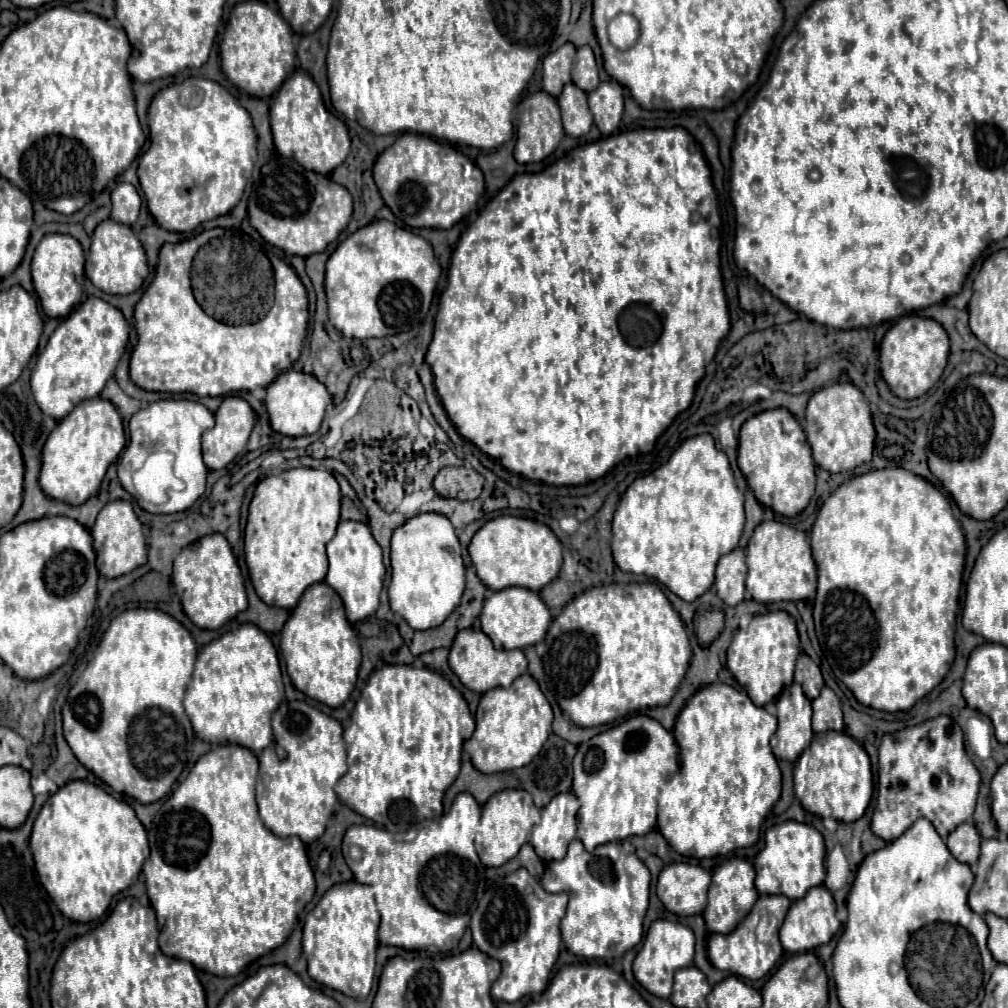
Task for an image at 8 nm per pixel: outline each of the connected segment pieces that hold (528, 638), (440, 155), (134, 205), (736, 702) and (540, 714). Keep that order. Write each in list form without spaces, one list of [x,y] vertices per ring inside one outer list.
[[[508,587],[502,591],[494,591],[484,601],[480,611],[480,629],[490,637],[496,649],[526,649],[530,645],[540,643],[546,637],[550,625],[550,611],[544,605],[542,597],[530,589]]]
[[[414,133],[398,137],[396,143],[376,159],[374,181],[392,213],[416,229],[450,229],[476,207],[484,193],[484,177],[476,163],[448,143]]]
[[[118,183],[112,189],[112,221],[120,221],[122,225],[132,225],[138,219],[142,199],[138,191],[130,183]]]
[[[706,685],[688,699],[674,725],[680,771],[658,789],[658,831],[676,853],[692,859],[708,859],[752,847],[758,841],[760,825],[780,797],[780,767],[768,743],[774,731],[776,717],[764,707],[754,705],[746,691],[730,685]]]
[[[520,675],[510,687],[490,689],[482,695],[476,711],[474,735],[464,743],[472,765],[480,773],[512,771],[528,765],[540,753],[552,729],[552,707],[542,695],[538,683],[528,675]]]

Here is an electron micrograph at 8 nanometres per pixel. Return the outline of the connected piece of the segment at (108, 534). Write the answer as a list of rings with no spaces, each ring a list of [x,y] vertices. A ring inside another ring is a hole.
[[[110,501],[102,507],[102,511],[96,517],[96,525],[92,527],[92,539],[96,549],[96,563],[100,569],[100,575],[114,579],[120,575],[128,575],[136,567],[146,563],[146,539],[142,531],[142,523],[138,521],[136,513],[132,511],[130,501]]]

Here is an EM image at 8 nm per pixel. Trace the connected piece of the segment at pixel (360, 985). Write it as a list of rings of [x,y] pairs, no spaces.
[[[356,881],[334,885],[308,913],[302,933],[302,953],[310,977],[334,991],[354,999],[366,999],[374,979],[374,959],[378,949],[380,913],[370,885]]]

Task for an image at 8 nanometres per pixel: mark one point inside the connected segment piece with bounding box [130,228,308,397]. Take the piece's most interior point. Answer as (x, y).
(180, 349)

